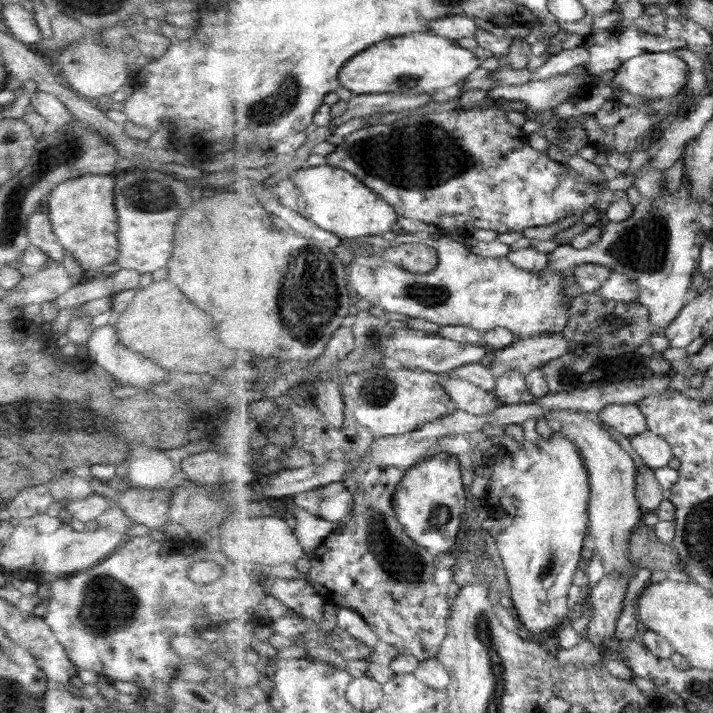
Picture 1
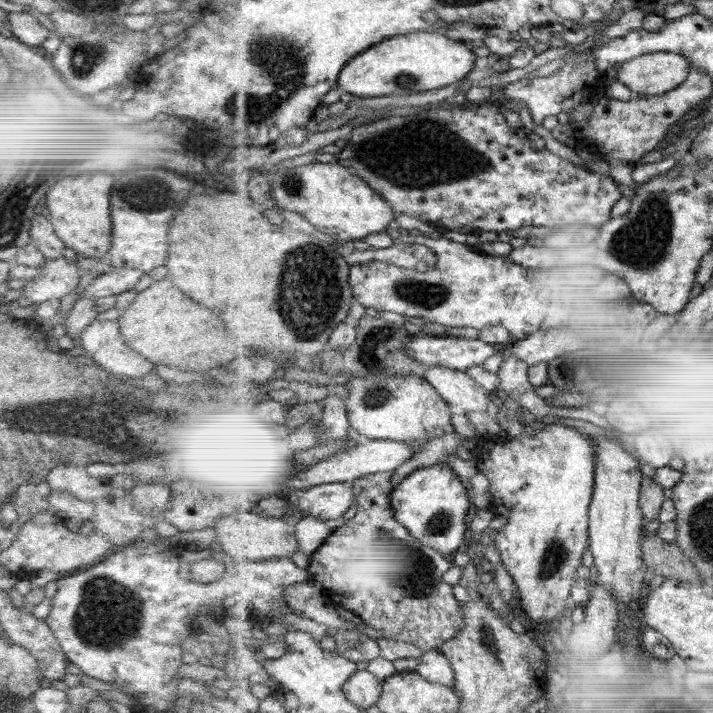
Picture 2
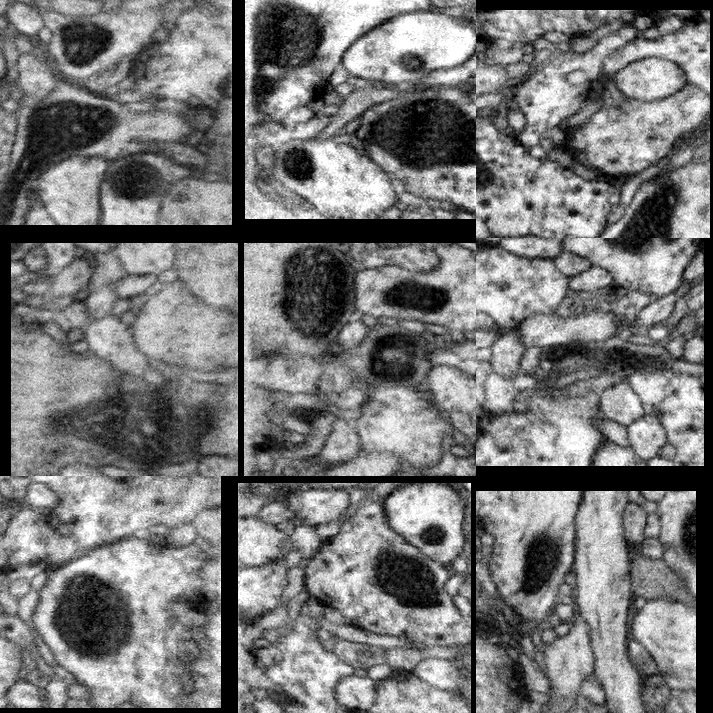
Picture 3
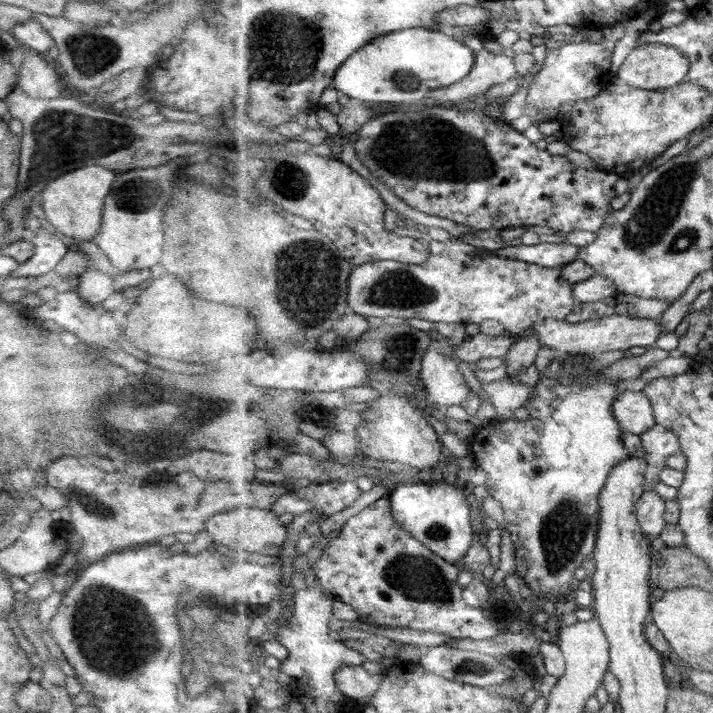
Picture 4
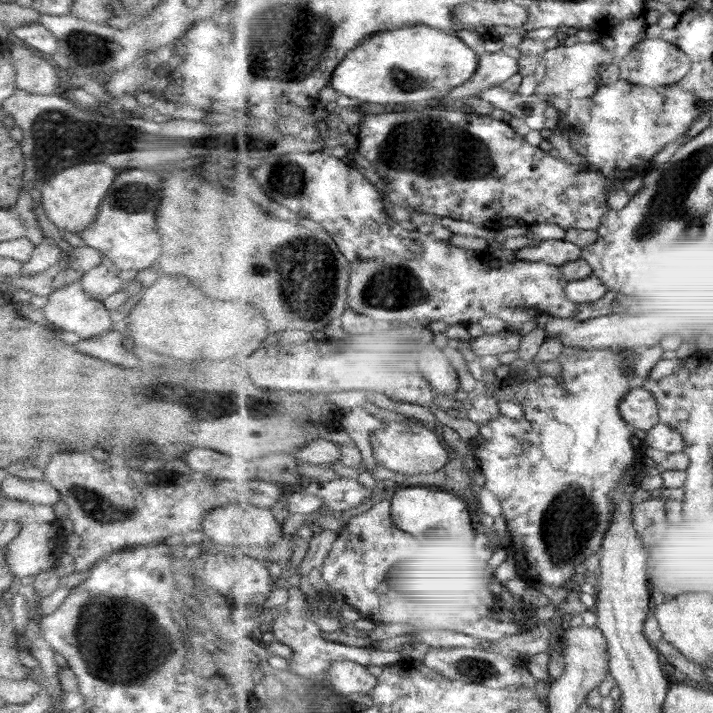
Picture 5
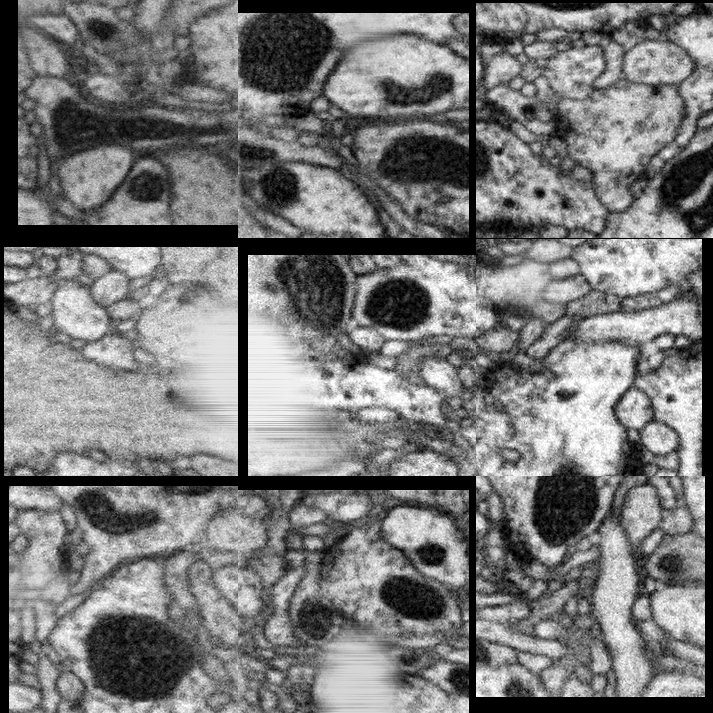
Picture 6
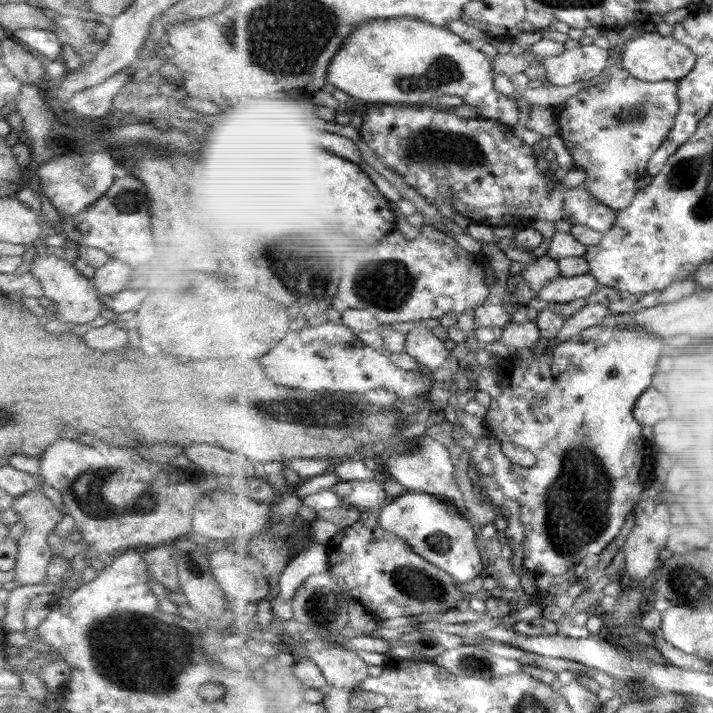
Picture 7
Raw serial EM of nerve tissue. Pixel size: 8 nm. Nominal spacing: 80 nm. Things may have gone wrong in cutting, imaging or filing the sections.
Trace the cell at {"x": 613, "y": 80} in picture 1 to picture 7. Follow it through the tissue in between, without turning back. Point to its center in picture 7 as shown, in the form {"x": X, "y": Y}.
{"x": 650, "y": 57}

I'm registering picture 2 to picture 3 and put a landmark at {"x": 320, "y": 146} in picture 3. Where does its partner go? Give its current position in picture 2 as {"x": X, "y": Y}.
{"x": 314, "y": 165}

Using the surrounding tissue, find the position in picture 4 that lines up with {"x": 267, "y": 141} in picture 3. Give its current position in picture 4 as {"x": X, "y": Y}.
{"x": 261, "y": 160}

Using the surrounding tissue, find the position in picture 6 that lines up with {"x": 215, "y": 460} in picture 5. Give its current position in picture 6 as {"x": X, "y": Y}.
{"x": 219, "y": 469}

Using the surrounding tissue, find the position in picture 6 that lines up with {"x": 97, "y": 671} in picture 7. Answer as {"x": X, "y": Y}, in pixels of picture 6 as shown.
{"x": 105, "y": 681}

